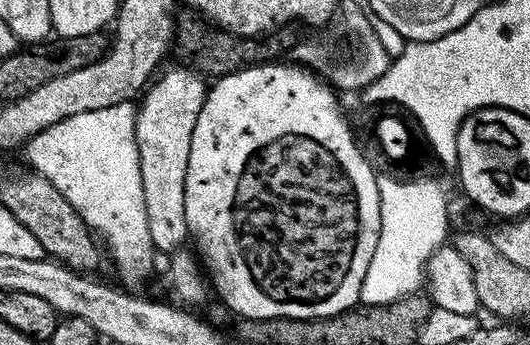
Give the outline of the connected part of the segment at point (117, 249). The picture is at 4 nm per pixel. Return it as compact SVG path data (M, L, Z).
M131 101L122 104L114 104L110 108L98 108L94 112L78 112L78 116L70 116L62 121L54 124L33 135L26 143L26 151L28 150L28 158L34 162L33 169L42 175L46 180L50 180L50 184L54 184L54 188L58 188L58 192L62 192L62 196L66 196L66 200L70 200L70 204L80 214L80 219L88 225L89 230L95 232L101 239L102 237L108 241L108 250L112 253L112 258L116 261L116 266L128 278L144 278L152 270L152 254L154 255L154 247L150 238L150 224L146 210L146 196L143 188L143 174L140 167L140 153L138 152L138 144L136 143L136 111L137 107Z

